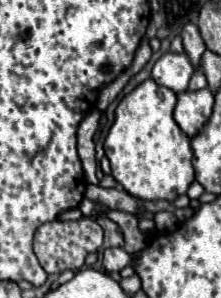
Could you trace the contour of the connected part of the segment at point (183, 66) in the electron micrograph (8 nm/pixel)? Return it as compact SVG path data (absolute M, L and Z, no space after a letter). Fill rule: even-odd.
M167 52L155 62L151 76L159 86L167 86L179 94L179 92L187 90L187 84L191 80L193 72L195 72L195 68L191 66L185 52L183 54Z

